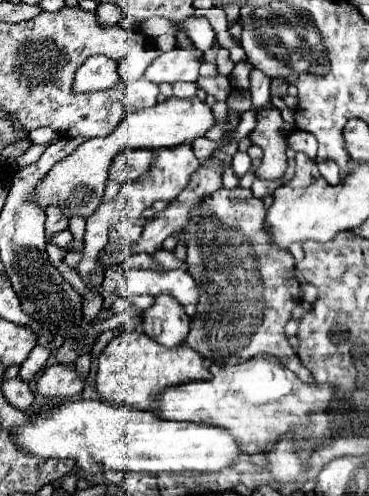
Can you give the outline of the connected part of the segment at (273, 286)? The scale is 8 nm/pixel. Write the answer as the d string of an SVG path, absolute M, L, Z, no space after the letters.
M220 188L214 194L204 196L200 206L190 212L188 224L174 234L176 240L182 242L188 250L188 272L192 274L200 290L196 314L190 324L188 346L210 364L236 364L256 354L272 354L284 366L288 366L288 370L302 376L304 382L314 382L314 376L308 368L302 366L296 350L290 346L284 334L284 326L290 320L290 312L300 302L300 284L294 278L294 258L288 250L282 250L272 242L272 236L264 226L264 218L266 206L260 198L252 196L252 190Z

